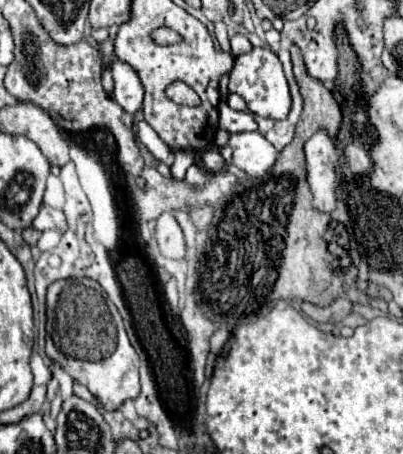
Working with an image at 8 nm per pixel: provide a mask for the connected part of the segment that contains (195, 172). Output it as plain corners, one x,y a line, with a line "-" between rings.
193,163
193,165
187,169
185,181
187,181
187,183
191,183
191,185
195,185
195,187
199,189
199,187
203,187
203,185
205,185
205,181
207,181
207,171
203,171
197,163

